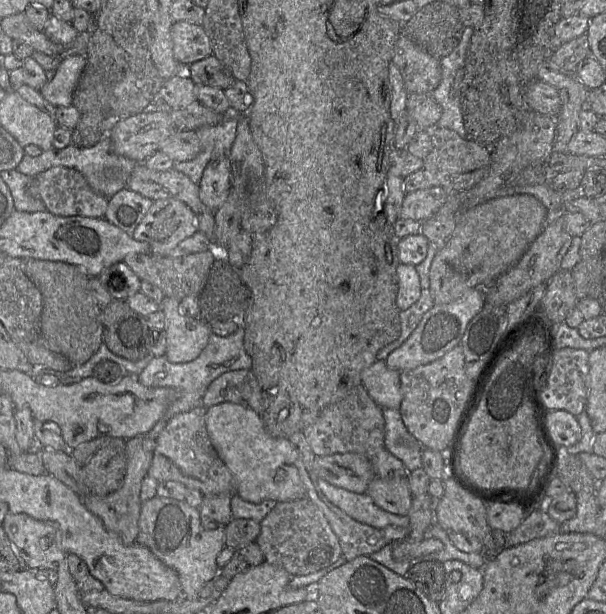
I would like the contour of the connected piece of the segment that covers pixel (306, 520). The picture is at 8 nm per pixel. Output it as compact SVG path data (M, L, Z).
M308 498L277 502L260 525L261 531L255 542L264 555L264 561L283 568L292 576L315 573L342 556L339 541L328 521Z

